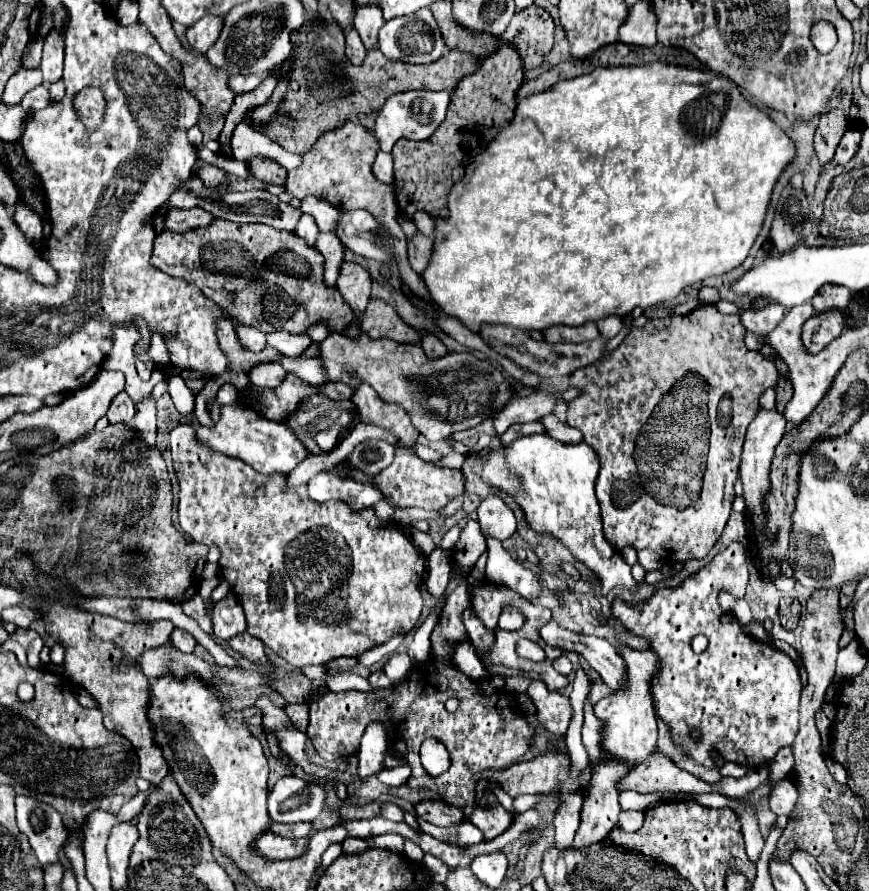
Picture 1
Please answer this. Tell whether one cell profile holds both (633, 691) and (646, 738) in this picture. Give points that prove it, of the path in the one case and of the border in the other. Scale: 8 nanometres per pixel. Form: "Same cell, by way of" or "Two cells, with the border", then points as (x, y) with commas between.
Same cell, by way of (639, 715)

